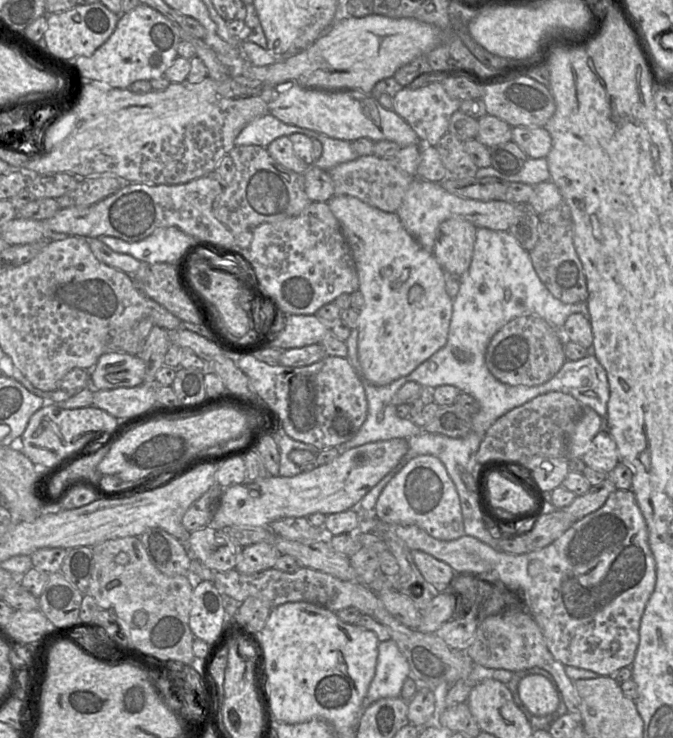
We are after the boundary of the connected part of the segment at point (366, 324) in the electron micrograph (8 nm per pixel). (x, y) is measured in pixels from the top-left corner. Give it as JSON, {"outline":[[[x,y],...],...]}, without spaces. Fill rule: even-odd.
{"outline":[[[339,195],[333,196],[327,201],[329,208],[335,218],[339,221],[342,233],[351,254],[355,269],[359,279],[359,289],[363,294],[364,306],[359,312],[358,318],[358,360],[362,368],[362,372],[367,381],[374,386],[386,386],[393,381],[409,375],[420,364],[429,359],[434,353],[440,350],[447,343],[448,331],[453,310],[453,300],[446,291],[445,276],[446,272],[435,259],[433,253],[427,252],[422,246],[405,230],[400,218],[395,213],[384,212],[380,209],[372,207],[358,198]]]}

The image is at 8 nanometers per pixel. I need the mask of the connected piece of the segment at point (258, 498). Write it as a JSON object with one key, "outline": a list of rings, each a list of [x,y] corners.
{"outline":[[[393,438],[385,441],[370,442],[347,451],[342,451],[339,456],[337,456],[330,463],[322,466],[318,466],[316,469],[310,472],[302,472],[293,477],[281,477],[269,475],[265,478],[259,478],[254,481],[247,481],[247,477],[242,484],[232,485],[224,490],[224,494],[221,499],[220,506],[218,507],[211,524],[208,526],[213,526],[215,529],[226,529],[230,526],[269,526],[273,521],[289,518],[289,517],[308,517],[315,513],[322,513],[325,516],[330,514],[340,513],[352,509],[360,500],[366,495],[370,489],[372,489],[383,477],[385,477],[390,471],[392,471],[400,462],[401,458],[408,451],[408,440],[404,438]]]}

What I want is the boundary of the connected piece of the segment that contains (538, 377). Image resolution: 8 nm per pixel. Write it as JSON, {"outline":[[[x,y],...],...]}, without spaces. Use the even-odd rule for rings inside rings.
{"outline":[[[526,315],[512,319],[491,338],[485,362],[491,374],[508,385],[540,385],[562,368],[566,361],[560,330],[537,315]]]}

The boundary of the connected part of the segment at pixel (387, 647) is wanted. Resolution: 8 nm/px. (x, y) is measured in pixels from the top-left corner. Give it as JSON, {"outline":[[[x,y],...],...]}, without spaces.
{"outline":[[[391,639],[380,642],[373,680],[362,703],[362,711],[384,698],[400,697],[404,681],[410,676],[410,667]]]}

